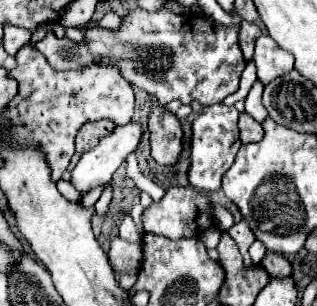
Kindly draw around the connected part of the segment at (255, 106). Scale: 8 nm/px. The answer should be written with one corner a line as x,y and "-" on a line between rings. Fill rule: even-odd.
256,81
256,83
252,85
248,97
246,97
246,113
252,115
258,123
262,123
264,117
268,117
268,113
264,111
264,107
262,107
262,103
260,103
260,99
262,99
262,89
264,89
264,85
260,85
260,83

